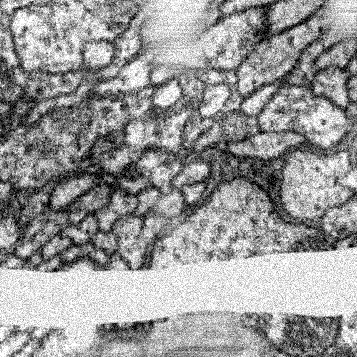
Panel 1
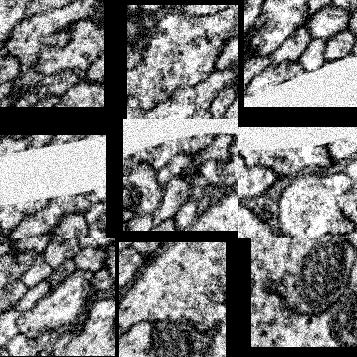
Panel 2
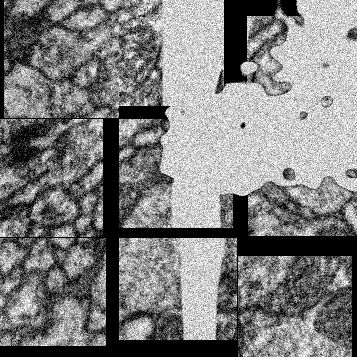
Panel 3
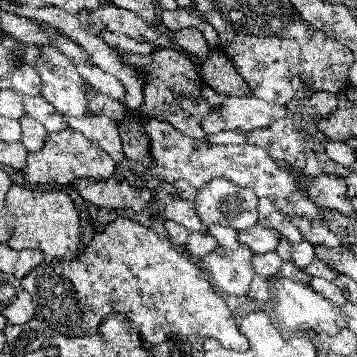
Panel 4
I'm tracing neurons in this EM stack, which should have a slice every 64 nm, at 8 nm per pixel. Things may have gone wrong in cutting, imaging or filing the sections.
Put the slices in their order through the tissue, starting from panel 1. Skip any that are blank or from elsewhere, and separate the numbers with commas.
1, 4, 2, 3

